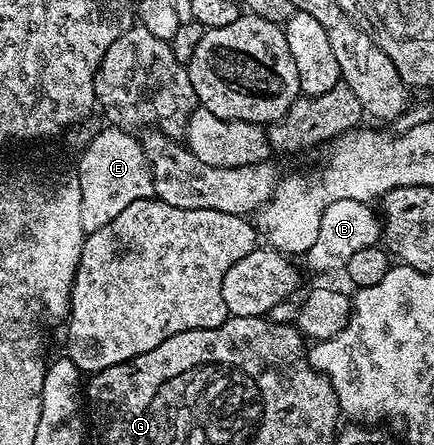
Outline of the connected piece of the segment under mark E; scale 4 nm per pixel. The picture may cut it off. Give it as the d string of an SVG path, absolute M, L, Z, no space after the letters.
M105 127L86 145L78 161L76 179L80 183L80 223L97 227L112 223L124 207L136 199L154 197L154 173L142 149L142 142L133 132Z

